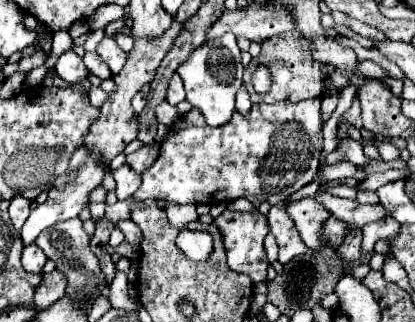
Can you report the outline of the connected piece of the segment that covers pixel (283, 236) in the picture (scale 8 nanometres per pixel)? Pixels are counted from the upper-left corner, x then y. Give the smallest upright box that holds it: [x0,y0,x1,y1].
[268,206,314,266]

